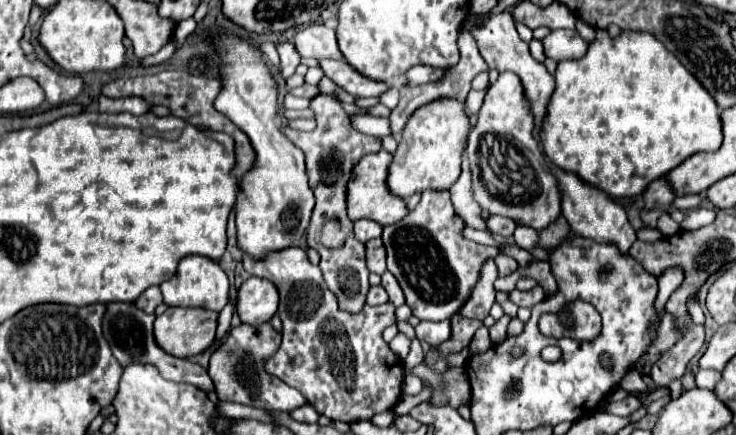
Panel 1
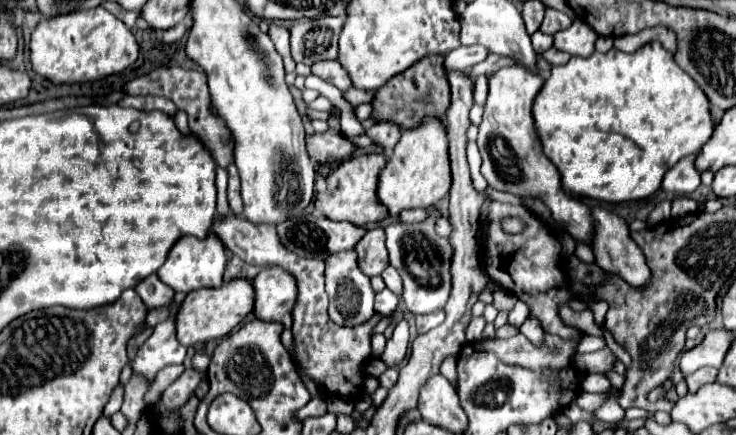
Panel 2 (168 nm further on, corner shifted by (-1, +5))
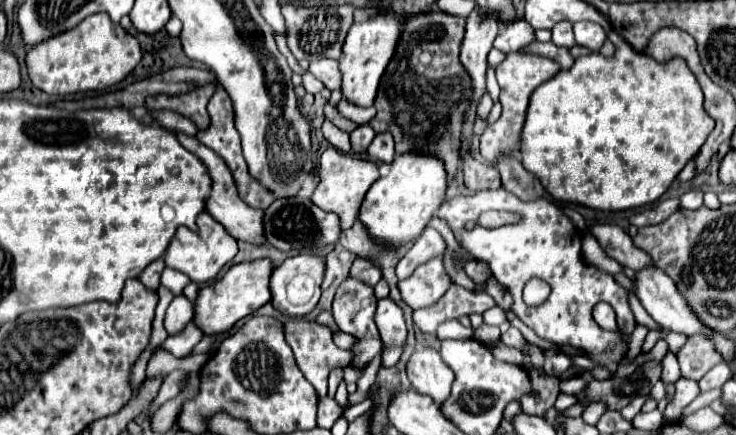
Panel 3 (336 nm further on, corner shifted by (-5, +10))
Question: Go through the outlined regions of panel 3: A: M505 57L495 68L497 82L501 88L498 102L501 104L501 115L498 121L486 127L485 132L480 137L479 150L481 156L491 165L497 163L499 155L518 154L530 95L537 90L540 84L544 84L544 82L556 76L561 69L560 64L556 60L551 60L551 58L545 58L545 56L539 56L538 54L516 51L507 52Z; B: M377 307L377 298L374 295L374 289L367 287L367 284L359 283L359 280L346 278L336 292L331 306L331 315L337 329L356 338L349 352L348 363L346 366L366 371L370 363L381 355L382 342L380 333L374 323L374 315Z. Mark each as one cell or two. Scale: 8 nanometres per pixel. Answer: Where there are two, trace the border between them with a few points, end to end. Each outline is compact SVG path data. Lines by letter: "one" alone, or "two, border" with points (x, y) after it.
A: one
B: one

